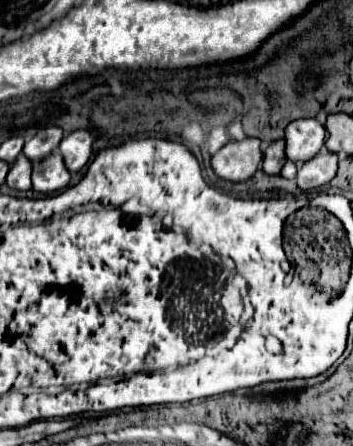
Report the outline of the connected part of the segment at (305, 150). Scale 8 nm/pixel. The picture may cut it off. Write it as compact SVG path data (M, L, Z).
M298 119L286 127L286 157L302 165L316 157L326 141L326 129L318 119Z

